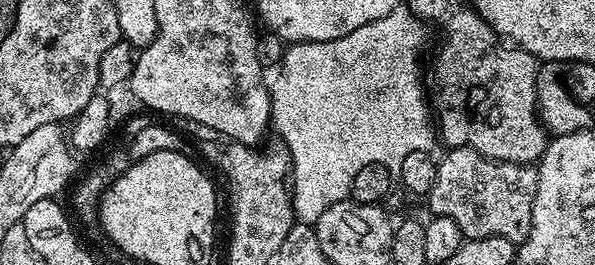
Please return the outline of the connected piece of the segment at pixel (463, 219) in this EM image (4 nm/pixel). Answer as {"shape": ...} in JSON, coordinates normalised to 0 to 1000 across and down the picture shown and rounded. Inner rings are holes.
{"shape":[[[758,558],[750,592],[736,604],[733,687],[719,732],[723,800],[731,815],[751,815],[773,853],[785,906],[807,898],[854,898],[864,925],[876,925],[894,868],[894,792],[904,698],[904,638],[889,619],[855,619],[839,604],[824,604],[792,558]]]}

